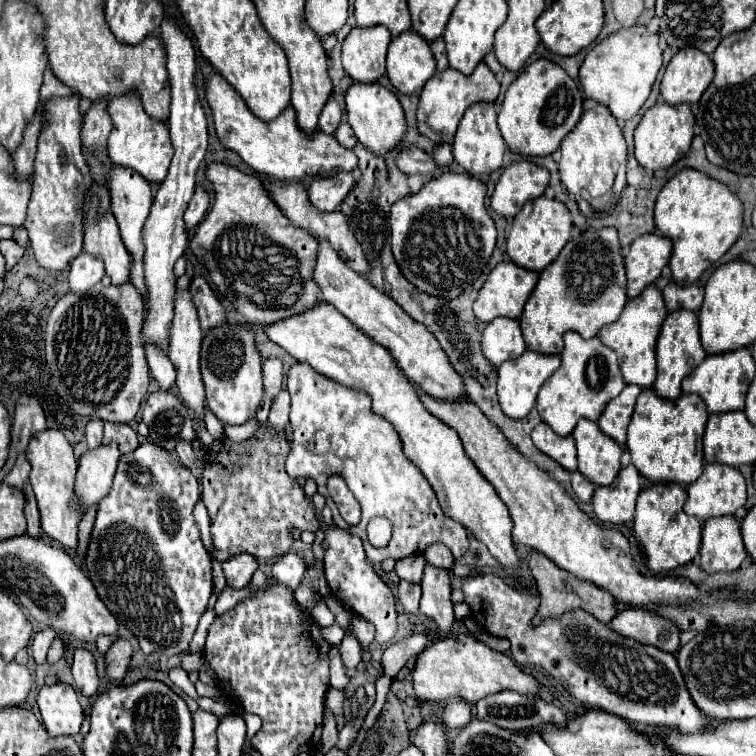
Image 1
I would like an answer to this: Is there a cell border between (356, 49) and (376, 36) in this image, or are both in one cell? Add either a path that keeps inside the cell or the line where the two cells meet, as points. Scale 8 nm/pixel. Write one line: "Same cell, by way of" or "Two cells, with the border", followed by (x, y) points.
Same cell, by way of (364, 42)

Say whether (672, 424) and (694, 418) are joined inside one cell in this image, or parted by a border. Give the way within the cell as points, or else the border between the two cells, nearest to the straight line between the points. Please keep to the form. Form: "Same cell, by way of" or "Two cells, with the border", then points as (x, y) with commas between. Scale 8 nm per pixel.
Same cell, by way of (682, 424)

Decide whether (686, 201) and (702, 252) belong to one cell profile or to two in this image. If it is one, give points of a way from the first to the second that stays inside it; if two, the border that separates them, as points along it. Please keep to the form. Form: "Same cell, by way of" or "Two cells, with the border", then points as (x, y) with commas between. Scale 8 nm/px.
Same cell, by way of (693, 224), (709, 234)

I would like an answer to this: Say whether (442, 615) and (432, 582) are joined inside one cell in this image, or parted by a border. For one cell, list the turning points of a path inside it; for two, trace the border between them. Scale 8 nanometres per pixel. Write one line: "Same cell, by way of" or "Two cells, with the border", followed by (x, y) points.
Same cell, by way of (439, 599)

